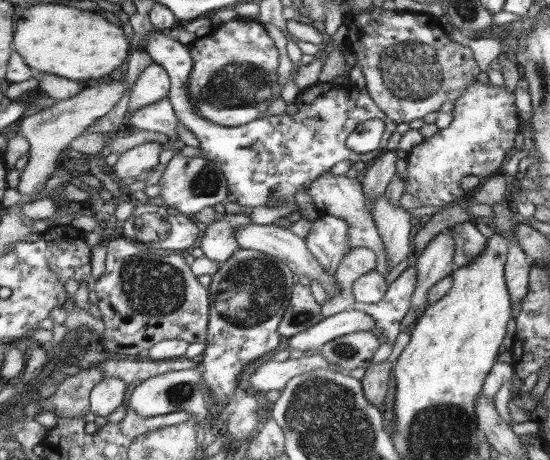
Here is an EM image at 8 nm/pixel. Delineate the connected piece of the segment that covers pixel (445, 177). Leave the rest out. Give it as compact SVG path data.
M478 79L468 87L468 90L454 102L454 109L452 111L453 118L447 128L439 129L430 138L418 146L412 147L407 156L406 171L400 176L404 181L405 193L414 195L416 199L420 199L423 205L437 205L450 204L456 201L458 197L467 195L462 187L460 181L466 175L474 175L474 177L488 177L498 173L498 167L506 161L506 155L514 149L519 147L514 143L514 135L518 131L518 117L516 117L516 107L514 107L514 98L516 98L514 91L507 90L505 85L498 87L492 83L483 84Z

